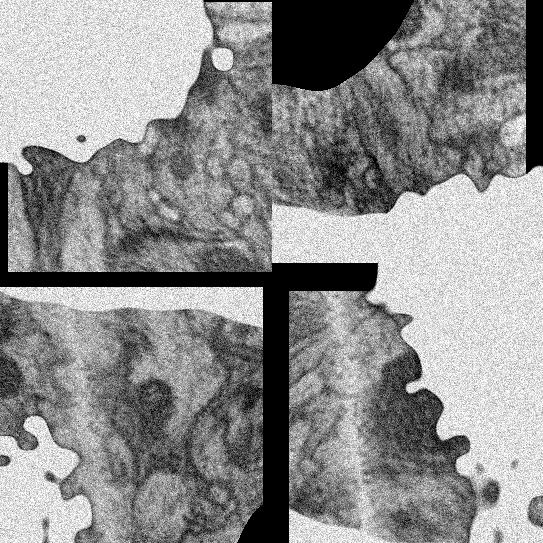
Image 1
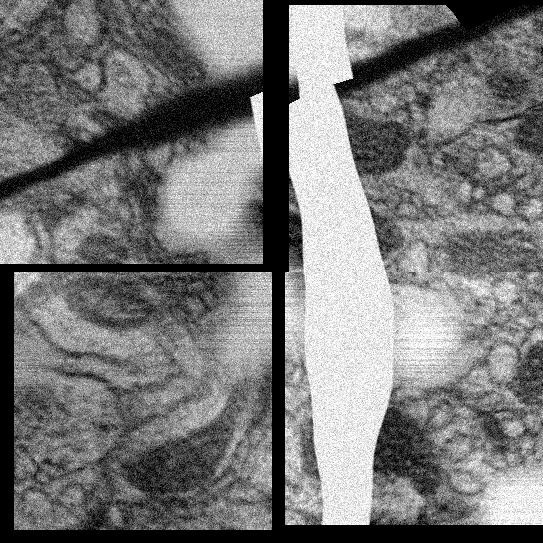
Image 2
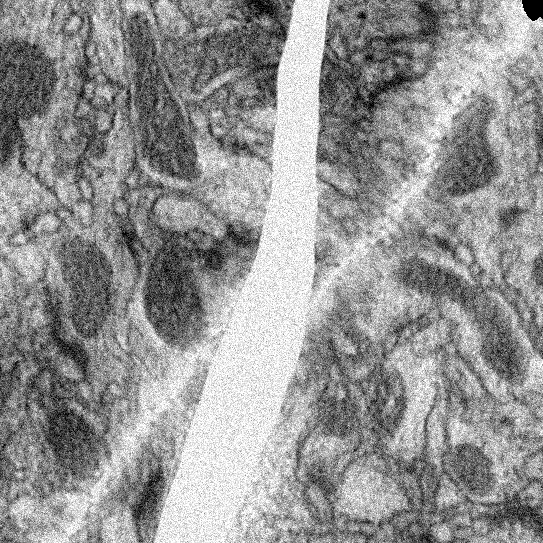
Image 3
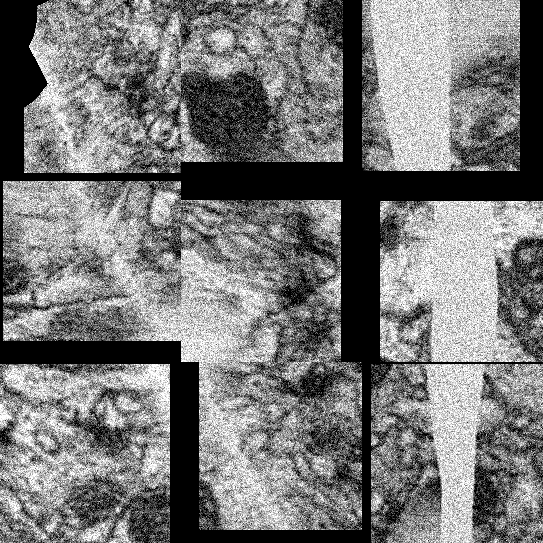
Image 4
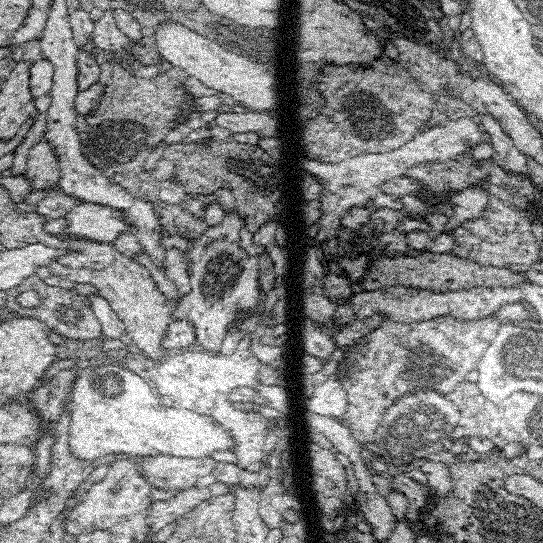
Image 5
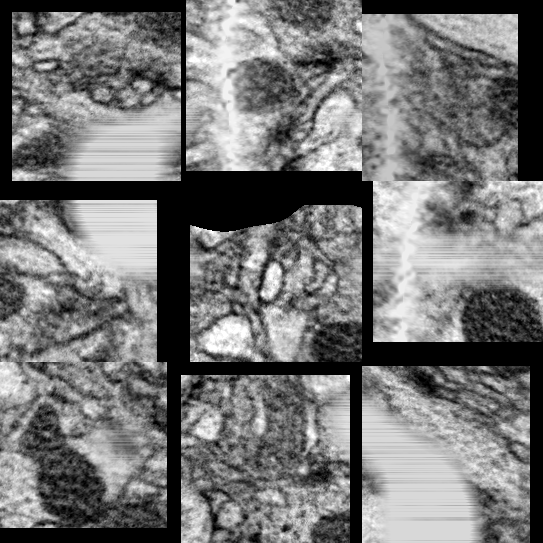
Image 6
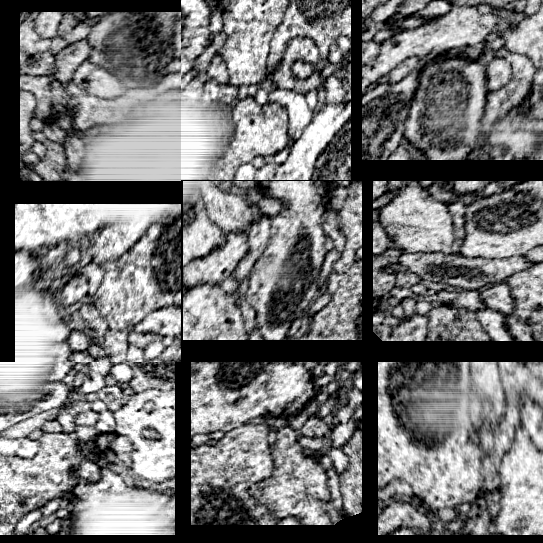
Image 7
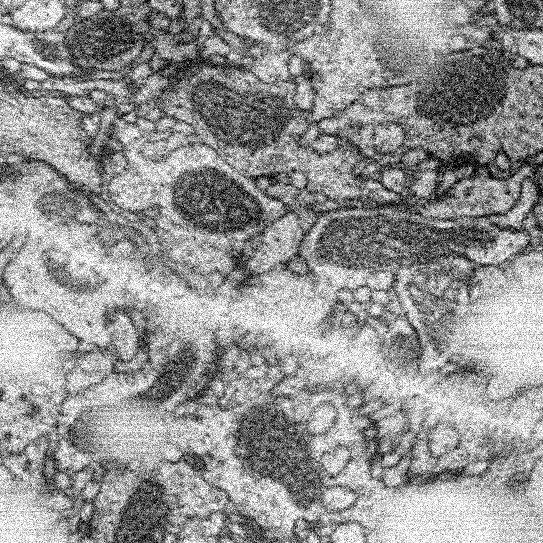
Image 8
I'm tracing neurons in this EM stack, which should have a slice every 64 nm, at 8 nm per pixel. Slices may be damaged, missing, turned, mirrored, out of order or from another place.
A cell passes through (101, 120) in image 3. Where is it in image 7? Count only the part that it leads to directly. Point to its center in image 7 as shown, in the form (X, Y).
(335, 92)

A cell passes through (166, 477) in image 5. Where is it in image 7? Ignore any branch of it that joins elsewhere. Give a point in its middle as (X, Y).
(231, 213)

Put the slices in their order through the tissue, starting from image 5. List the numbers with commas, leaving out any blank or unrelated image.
5, 1, 4, 6, 3, 8, 2, 7

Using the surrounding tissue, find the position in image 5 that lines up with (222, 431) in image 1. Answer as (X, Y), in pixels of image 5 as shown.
(28, 440)

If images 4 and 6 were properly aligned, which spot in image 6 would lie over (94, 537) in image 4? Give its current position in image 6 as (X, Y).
(142, 489)

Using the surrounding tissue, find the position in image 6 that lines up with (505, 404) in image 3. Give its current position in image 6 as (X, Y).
(54, 354)

